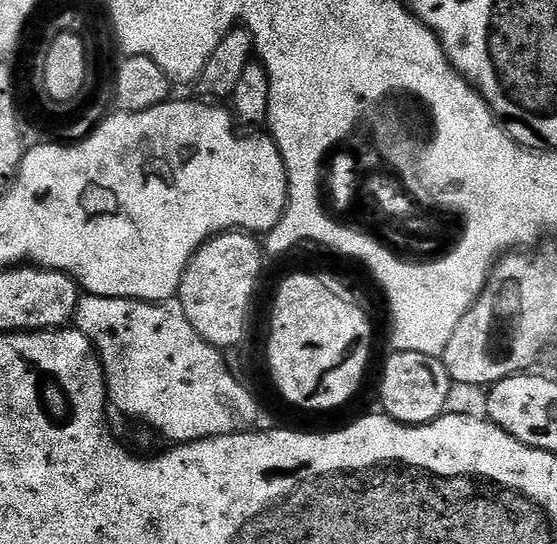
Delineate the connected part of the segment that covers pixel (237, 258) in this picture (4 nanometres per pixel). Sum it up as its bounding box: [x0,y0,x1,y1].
[178,230,262,350]

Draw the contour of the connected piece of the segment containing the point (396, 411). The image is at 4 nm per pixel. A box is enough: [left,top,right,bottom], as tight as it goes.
[380,352,454,424]

